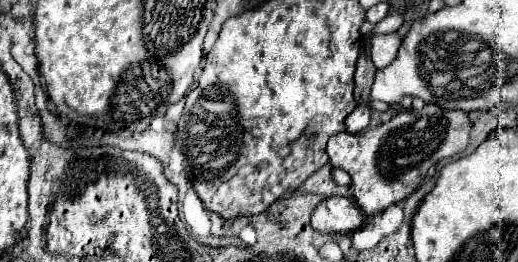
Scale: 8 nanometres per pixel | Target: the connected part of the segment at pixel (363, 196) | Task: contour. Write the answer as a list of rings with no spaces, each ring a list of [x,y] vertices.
[[[428,103],[422,111],[400,111],[390,121],[362,133],[336,133],[328,139],[326,151],[334,169],[350,173],[354,199],[360,209],[374,217],[386,207],[404,201],[440,159],[462,153],[468,147],[468,135],[468,113],[446,111]]]

